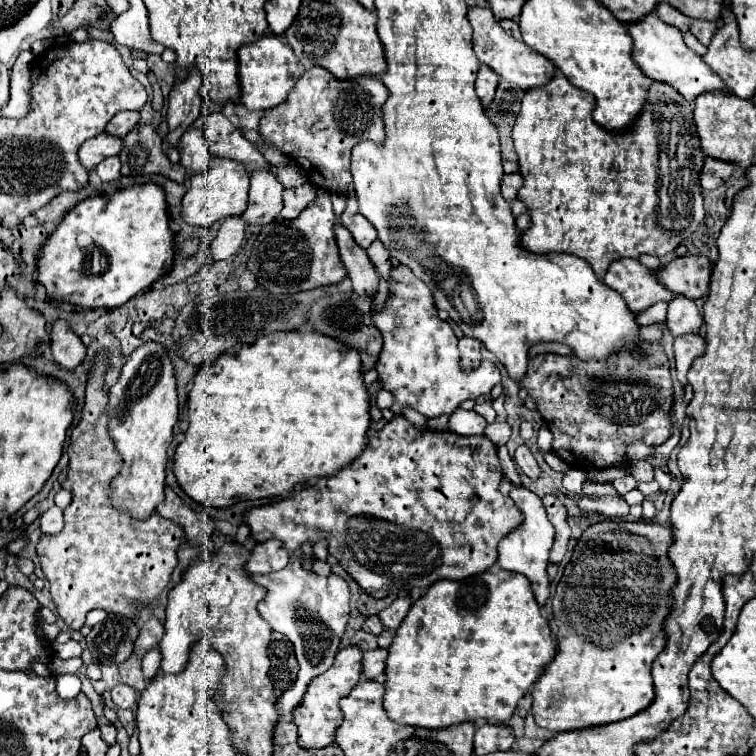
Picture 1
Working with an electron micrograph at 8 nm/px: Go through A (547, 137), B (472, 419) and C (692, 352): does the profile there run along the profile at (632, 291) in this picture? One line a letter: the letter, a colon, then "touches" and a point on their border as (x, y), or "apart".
A: touches (618, 259)
B: apart
C: apart

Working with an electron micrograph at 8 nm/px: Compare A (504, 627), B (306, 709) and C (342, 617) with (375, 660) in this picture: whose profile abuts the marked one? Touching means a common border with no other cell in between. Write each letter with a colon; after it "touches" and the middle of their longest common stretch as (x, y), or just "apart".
A: touches (384, 662)
B: touches (361, 665)
C: apart

